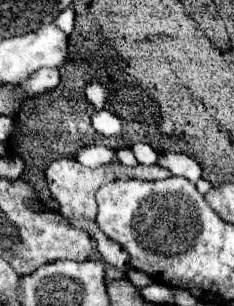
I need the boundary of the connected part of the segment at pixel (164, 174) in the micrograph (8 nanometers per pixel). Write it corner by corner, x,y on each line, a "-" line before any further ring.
57,159
51,161
45,169
47,175
47,183
49,183
49,191
55,197
55,201
59,203
59,213
65,217
87,217
87,219
95,219
95,191
113,181
113,179
147,179
147,181
157,181
157,179
167,179
171,177
171,173
159,165
135,165
135,167
125,167
121,163
107,163
101,165
97,169
89,169
83,167
81,163
77,163
75,159

